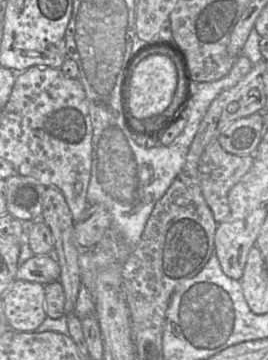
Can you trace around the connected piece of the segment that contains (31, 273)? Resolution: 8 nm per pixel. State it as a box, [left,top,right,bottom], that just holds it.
[17,254,60,285]

